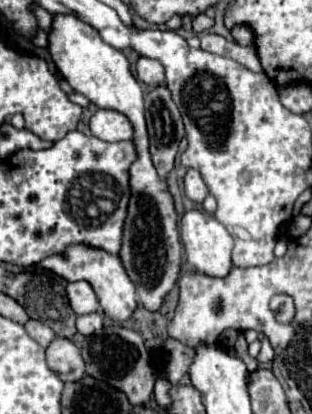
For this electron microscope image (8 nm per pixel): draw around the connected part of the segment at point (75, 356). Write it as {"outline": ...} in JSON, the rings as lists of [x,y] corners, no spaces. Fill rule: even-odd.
{"outline":[[[54,338],[54,344],[46,348],[46,362],[62,382],[74,382],[84,376],[80,350],[68,338]]]}

